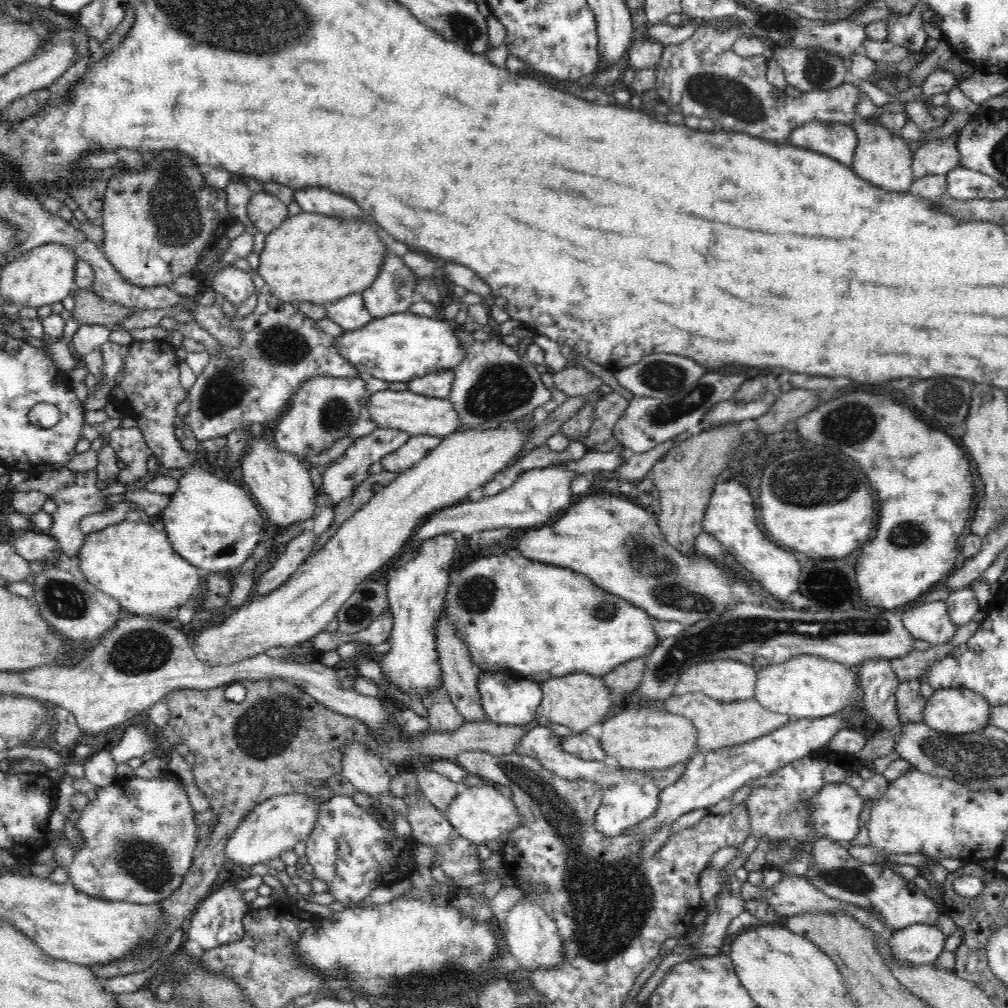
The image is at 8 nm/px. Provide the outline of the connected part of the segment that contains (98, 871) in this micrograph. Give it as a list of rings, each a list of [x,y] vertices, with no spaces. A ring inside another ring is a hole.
[[[171,770],[162,771],[154,779],[146,779],[146,776],[120,778],[110,786],[99,787],[97,798],[89,801],[83,811],[72,817],[77,841],[68,870],[70,882],[78,891],[106,901],[150,905],[169,898],[182,885],[194,862],[198,823],[192,807],[184,783]]]

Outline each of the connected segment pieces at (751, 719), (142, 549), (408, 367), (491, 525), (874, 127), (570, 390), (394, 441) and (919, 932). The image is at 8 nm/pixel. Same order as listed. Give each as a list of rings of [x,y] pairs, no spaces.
[[[703,693],[672,695],[665,700],[664,707],[668,713],[686,717],[694,723],[698,733],[696,748],[699,752],[710,752],[750,742],[755,738],[770,734],[792,720],[787,714],[766,710],[756,699],[720,702]]]
[[[124,520],[86,535],[77,557],[82,574],[92,586],[112,596],[120,603],[121,608],[136,615],[166,619],[174,609],[193,601],[195,594],[202,590],[202,571],[174,550],[165,530],[156,530],[154,526],[142,521]]]
[[[403,312],[375,318],[359,329],[344,331],[335,338],[335,345],[340,356],[351,362],[362,375],[370,374],[370,376],[386,380],[386,382],[410,382],[412,379],[433,372],[455,370],[464,360],[468,350],[460,344],[460,339],[456,335],[457,330],[457,326],[449,321]]]
[[[540,468],[528,470],[516,482],[491,497],[480,501],[465,501],[430,514],[422,526],[416,528],[412,539],[421,542],[440,534],[452,533],[460,537],[480,536],[486,530],[498,528],[538,528],[546,524],[555,512],[564,512],[572,504],[572,480],[579,475],[564,468]]]
[[[857,116],[850,124],[857,132],[858,144],[855,150],[852,169],[866,181],[872,181],[874,185],[884,188],[887,192],[908,194],[913,181],[912,154],[914,147],[902,135],[894,135],[890,129],[882,123],[876,122],[876,118],[863,119]]]
[[[576,363],[560,372],[553,372],[553,381],[554,387],[570,398],[588,396],[598,391],[598,386],[603,383],[598,376]]]
[[[376,428],[371,434],[356,439],[345,450],[344,454],[337,458],[336,463],[321,471],[322,483],[320,489],[316,489],[318,504],[333,504],[336,506],[344,498],[350,498],[358,485],[368,478],[369,467],[376,462],[381,462],[386,454],[394,452],[410,438],[411,435],[408,432],[396,428]]]
[[[912,924],[893,932],[889,946],[896,960],[913,962],[916,966],[936,963],[944,951],[947,937],[938,926]]]

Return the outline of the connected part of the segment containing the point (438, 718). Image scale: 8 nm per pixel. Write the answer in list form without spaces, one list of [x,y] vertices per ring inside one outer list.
[[[444,688],[434,693],[427,693],[424,697],[414,696],[420,699],[428,710],[427,719],[431,730],[452,732],[465,723],[465,718],[458,712]]]

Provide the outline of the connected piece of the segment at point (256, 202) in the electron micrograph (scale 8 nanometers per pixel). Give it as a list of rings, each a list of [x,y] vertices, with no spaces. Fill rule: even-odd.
[[[267,192],[254,194],[247,207],[247,215],[260,232],[269,235],[288,216],[288,206]]]

